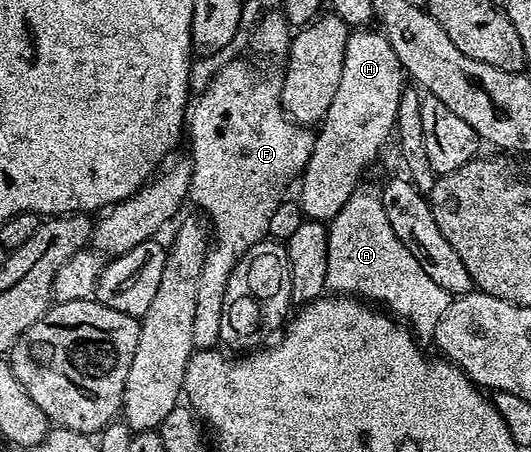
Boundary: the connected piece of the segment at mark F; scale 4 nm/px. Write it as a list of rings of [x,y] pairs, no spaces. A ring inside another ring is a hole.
[[[244,59],[226,62],[214,74],[202,95],[197,95],[188,114],[188,156],[192,161],[190,173],[189,201],[210,213],[209,225],[213,230],[213,245],[209,247],[200,271],[196,293],[196,314],[193,317],[192,340],[195,351],[209,350],[219,345],[223,337],[222,313],[224,292],[228,288],[228,276],[232,268],[252,248],[252,244],[263,241],[269,235],[272,212],[284,201],[282,194],[290,181],[297,179],[305,170],[312,156],[316,134],[313,129],[300,126],[282,108],[282,79],[270,74],[261,74],[256,67]]]

